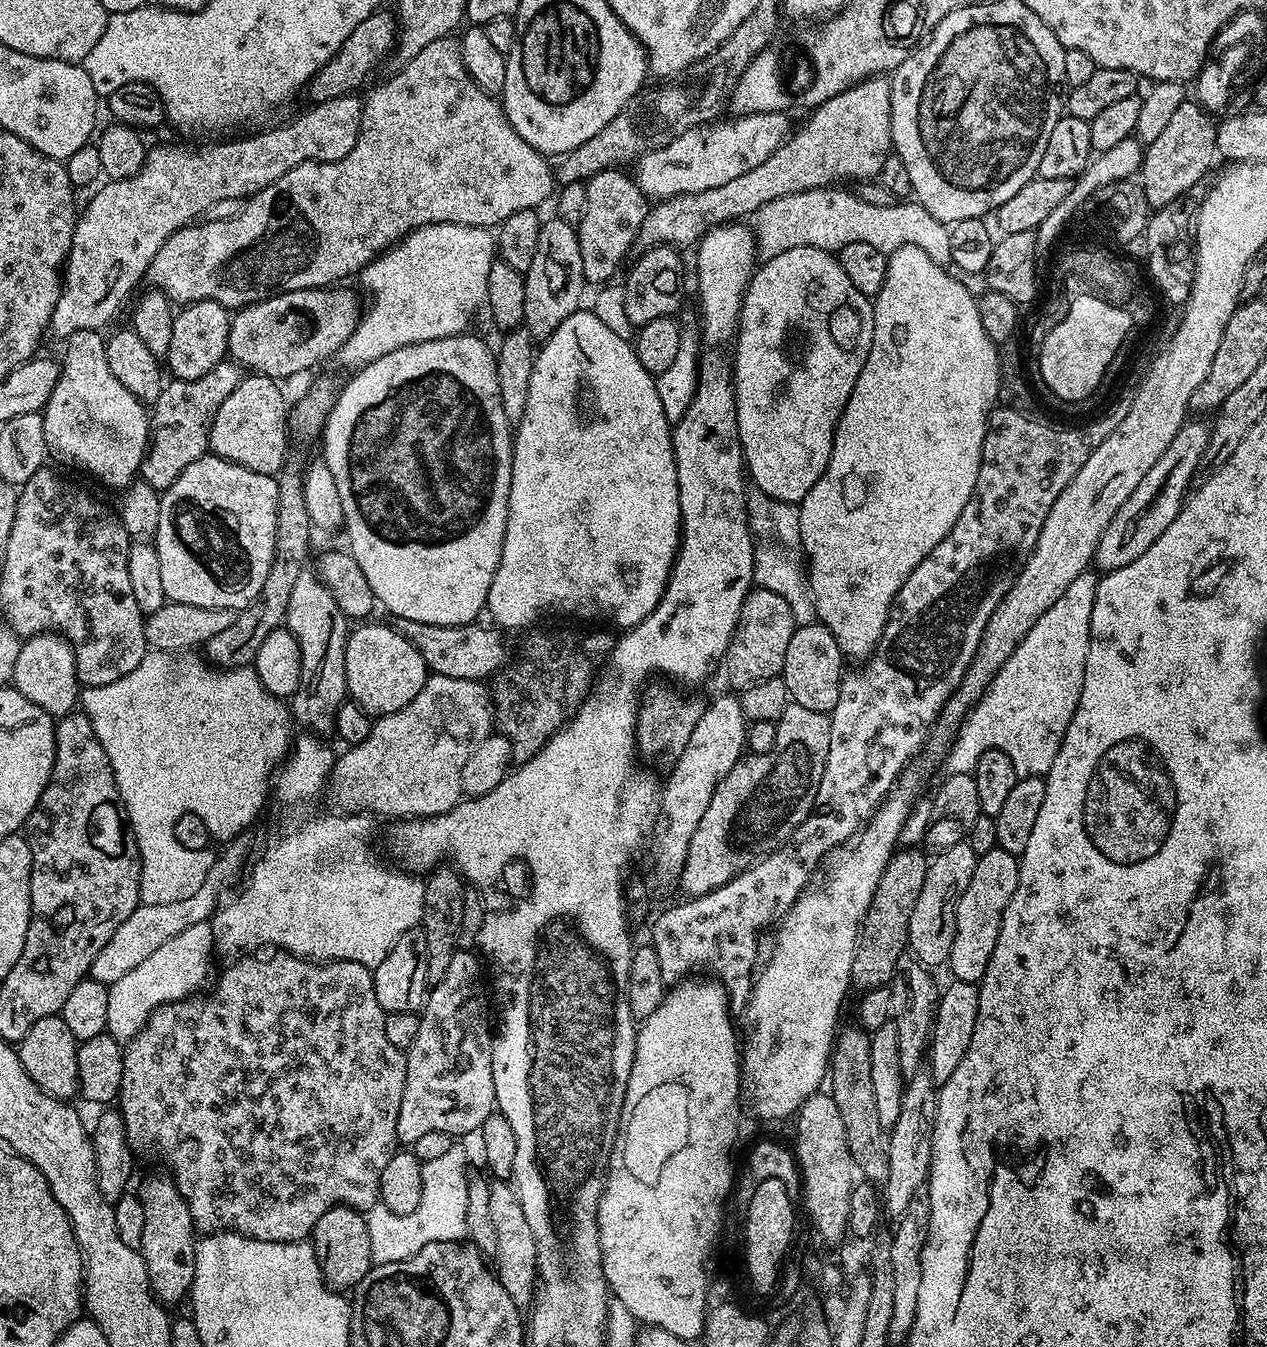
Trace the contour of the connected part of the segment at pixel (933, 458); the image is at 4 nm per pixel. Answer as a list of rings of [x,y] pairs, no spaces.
[[[902,246],[898,250],[894,250],[888,256],[888,269],[886,270],[886,282],[882,282],[882,290],[876,297],[872,305],[872,317],[874,318],[874,334],[872,335],[872,345],[868,351],[866,362],[862,366],[862,374],[858,374],[858,382],[854,382],[854,390],[850,394],[850,398],[846,402],[846,406],[840,415],[840,421],[836,427],[834,434],[834,442],[832,443],[832,453],[830,454],[830,462],[826,466],[826,470],[822,474],[822,478],[818,478],[818,482],[814,482],[814,486],[810,490],[810,494],[806,494],[806,498],[800,501],[798,507],[800,509],[800,533],[802,534],[802,546],[806,557],[806,567],[808,570],[808,581],[810,582],[810,590],[814,598],[814,606],[816,607],[816,619],[819,623],[829,628],[834,638],[837,640],[838,646],[841,648],[843,655],[850,658],[863,661],[871,656],[876,643],[882,638],[882,630],[888,621],[888,615],[892,609],[892,603],[896,600],[898,590],[902,590],[902,586],[906,582],[906,578],[910,578],[910,574],[914,574],[914,570],[918,566],[918,562],[922,562],[922,558],[926,558],[926,554],[930,554],[930,550],[934,550],[934,546],[938,546],[938,542],[942,542],[942,538],[946,538],[946,534],[950,534],[950,530],[954,526],[954,522],[958,522],[958,514],[962,514],[962,510],[966,506],[966,502],[970,502],[972,491],[974,490],[974,482],[978,482],[978,470],[980,469],[980,459],[982,458],[982,446],[984,439],[988,433],[988,417],[992,415],[997,407],[997,394],[999,390],[999,382],[1001,376],[1000,355],[997,352],[997,345],[992,343],[991,338],[986,334],[986,330],[982,330],[982,318],[978,314],[978,300],[970,294],[961,281],[955,279],[950,274],[949,269],[943,264],[936,264],[934,258],[930,258],[930,254],[926,254],[926,250],[922,250],[918,246]]]

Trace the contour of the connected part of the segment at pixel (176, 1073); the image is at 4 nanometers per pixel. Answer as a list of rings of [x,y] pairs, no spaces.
[[[276,950],[271,953],[273,956],[269,960],[259,960],[259,955],[244,954],[236,960],[220,977],[216,980],[212,992],[195,994],[186,997],[184,1000],[174,1001],[172,1004],[163,1004],[156,1008],[149,1016],[141,1030],[132,1040],[127,1041],[124,1048],[124,1069],[122,1070],[122,1086],[118,1097],[118,1111],[126,1126],[126,1138],[133,1153],[148,1156],[153,1152],[162,1163],[165,1164],[172,1180],[178,1186],[186,1206],[190,1210],[190,1218],[195,1231],[200,1234],[211,1234],[214,1232],[241,1232],[243,1236],[249,1236],[255,1240],[265,1240],[266,1242],[282,1242],[283,1244],[299,1244],[307,1241],[311,1237],[314,1226],[326,1210],[334,1206],[344,1204],[348,1208],[357,1210],[367,1210],[373,1208],[380,1199],[380,1179],[382,1170],[386,1162],[398,1150],[396,1131],[398,1130],[398,1110],[402,1106],[402,1090],[406,1090],[406,1062],[407,1055],[401,1049],[394,1047],[386,1038],[385,1010],[378,1006],[378,994],[374,994],[374,982],[372,981],[373,969],[362,966],[358,962],[346,962],[345,960],[330,960],[327,962],[317,962],[314,960],[304,960],[301,956],[294,956],[291,952]]]

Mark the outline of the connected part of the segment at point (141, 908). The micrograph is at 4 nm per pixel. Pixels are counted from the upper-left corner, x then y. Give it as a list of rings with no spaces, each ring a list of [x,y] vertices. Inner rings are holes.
[[[237,838],[225,847],[228,849],[209,868],[206,868],[202,879],[189,891],[186,898],[165,904],[141,902],[134,910],[134,914],[130,914],[130,918],[126,918],[126,922],[122,922],[122,926],[118,926],[118,930],[110,934],[110,942],[106,942],[102,950],[98,950],[98,956],[92,963],[91,979],[106,985],[114,984],[129,974],[134,967],[141,965],[167,939],[182,933],[182,930],[189,929],[194,923],[211,921],[225,897],[241,883],[242,873],[246,868],[244,855],[248,852],[247,846],[242,841],[243,839]]]

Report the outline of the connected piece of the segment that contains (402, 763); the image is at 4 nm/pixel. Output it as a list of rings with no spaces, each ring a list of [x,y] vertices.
[[[429,675],[414,702],[394,714],[379,717],[373,723],[372,733],[366,742],[351,745],[344,750],[348,752],[335,757],[326,785],[329,802],[337,804],[341,813],[371,814],[376,818],[423,818],[449,812],[462,799],[462,766],[466,766],[466,758],[474,754],[478,742],[494,732],[492,693],[484,687],[478,680]]]

